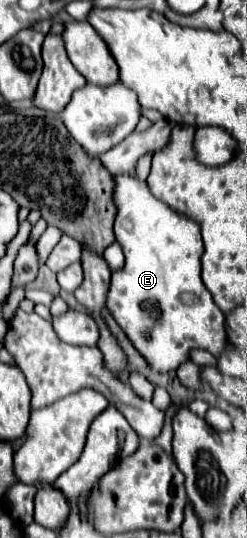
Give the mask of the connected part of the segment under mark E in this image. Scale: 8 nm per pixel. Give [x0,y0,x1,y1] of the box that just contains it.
[105,175,227,373]

